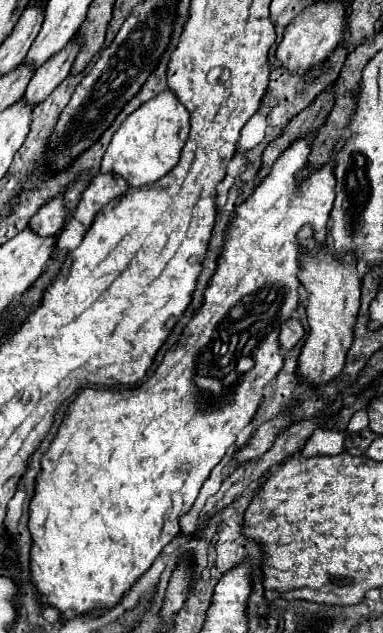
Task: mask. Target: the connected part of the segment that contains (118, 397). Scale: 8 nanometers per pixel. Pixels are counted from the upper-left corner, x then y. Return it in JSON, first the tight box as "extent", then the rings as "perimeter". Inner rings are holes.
{"extent":[29,136,335,614],"perimeter":[[[303,136],[297,138],[273,164],[269,176],[255,188],[255,192],[237,208],[231,230],[227,234],[227,244],[223,248],[223,254],[219,258],[219,266],[215,276],[211,278],[209,288],[205,290],[205,300],[203,306],[197,310],[193,320],[185,328],[185,346],[183,346],[183,336],[181,340],[165,354],[163,362],[157,366],[151,378],[141,382],[135,388],[127,390],[113,390],[113,394],[107,394],[107,390],[101,388],[85,388],[81,394],[75,398],[75,402],[69,406],[69,412],[51,442],[51,448],[45,452],[41,458],[41,474],[37,476],[37,486],[35,486],[35,496],[29,506],[29,530],[33,536],[33,548],[31,548],[31,580],[41,592],[43,604],[55,606],[57,610],[75,610],[77,614],[91,614],[93,610],[99,608],[113,608],[119,604],[123,594],[137,582],[141,574],[145,574],[153,560],[159,556],[159,552],[179,534],[179,518],[193,506],[203,482],[209,478],[211,470],[221,462],[225,452],[235,446],[237,434],[251,424],[261,400],[263,400],[263,388],[277,376],[277,372],[283,368],[283,354],[281,354],[281,344],[279,344],[279,330],[281,326],[293,316],[293,312],[299,306],[299,266],[301,266],[301,250],[297,242],[297,234],[303,226],[311,226],[313,230],[313,240],[317,240],[319,246],[327,242],[327,220],[329,212],[333,208],[335,200],[335,152],[327,164],[323,164],[319,170],[311,172],[303,180],[299,180],[295,174],[309,168],[309,154],[311,154],[311,144],[313,136]],[[241,358],[251,358],[253,368],[249,368],[245,374],[241,374]]]}

